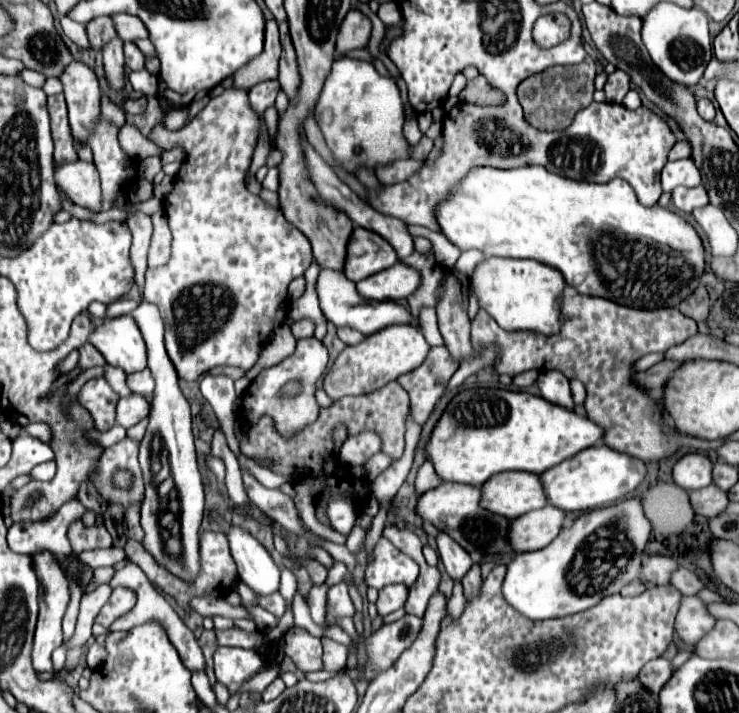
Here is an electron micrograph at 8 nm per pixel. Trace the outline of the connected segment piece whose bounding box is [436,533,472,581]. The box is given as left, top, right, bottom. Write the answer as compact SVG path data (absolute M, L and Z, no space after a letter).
M438 533L438 553L440 559L446 565L446 573L450 575L452 581L462 581L466 571L472 567L472 559L470 555L458 545L454 543L454 539L450 539L446 533Z

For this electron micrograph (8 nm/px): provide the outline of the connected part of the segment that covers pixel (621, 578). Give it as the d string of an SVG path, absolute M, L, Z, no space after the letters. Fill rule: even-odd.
M640 497L622 499L614 507L582 513L574 521L568 521L562 535L548 547L520 553L512 559L502 587L504 597L528 619L552 619L586 611L604 597L620 593L624 585L640 577L650 529Z

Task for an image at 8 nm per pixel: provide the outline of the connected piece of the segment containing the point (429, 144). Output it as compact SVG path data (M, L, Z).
M422 137L422 141L418 143L418 145L414 145L414 147L410 147L410 153L414 153L414 157L412 159L426 159L426 155L430 153L430 149L434 147L434 141L430 139L430 137Z

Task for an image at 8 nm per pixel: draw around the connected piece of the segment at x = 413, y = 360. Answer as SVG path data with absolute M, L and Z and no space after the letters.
M392 325L386 327L374 335L370 335L366 341L346 347L334 361L332 369L324 377L326 393L330 399L340 399L344 395L366 395L382 385L398 379L400 375L412 371L426 359L430 351L430 345L426 343L420 329L412 325Z

